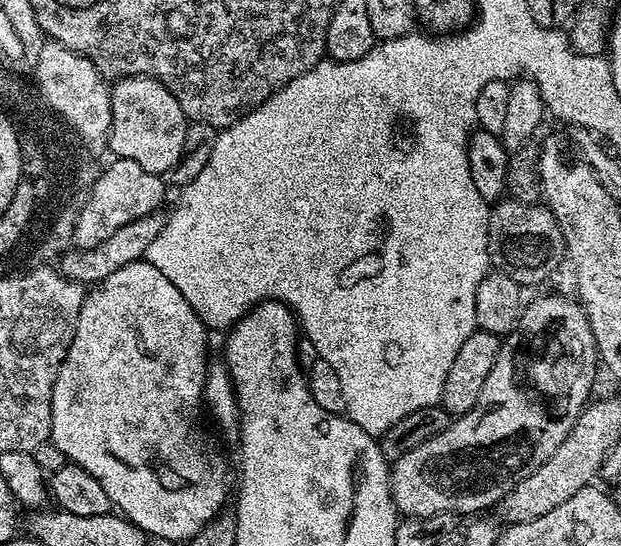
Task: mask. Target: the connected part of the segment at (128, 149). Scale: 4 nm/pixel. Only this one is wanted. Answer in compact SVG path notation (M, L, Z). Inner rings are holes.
M119 78L110 86L112 120L109 153L114 158L136 160L144 172L159 176L169 175L184 152L184 136L188 119L176 104L176 96L151 78Z

